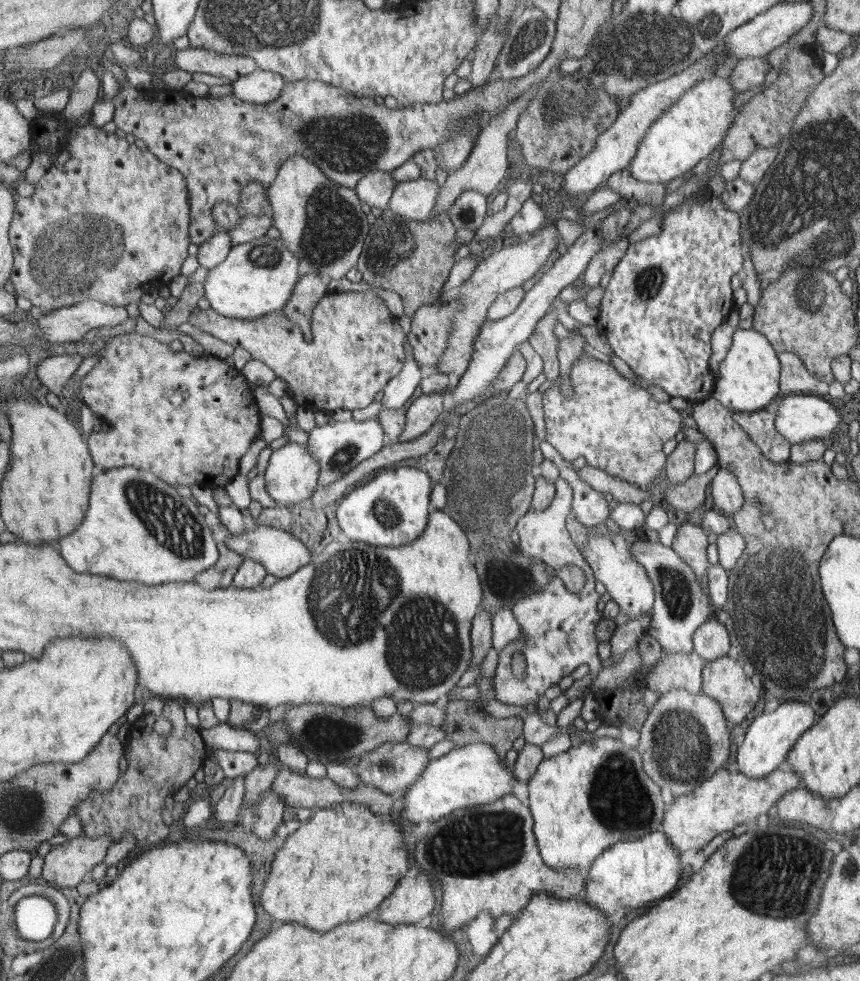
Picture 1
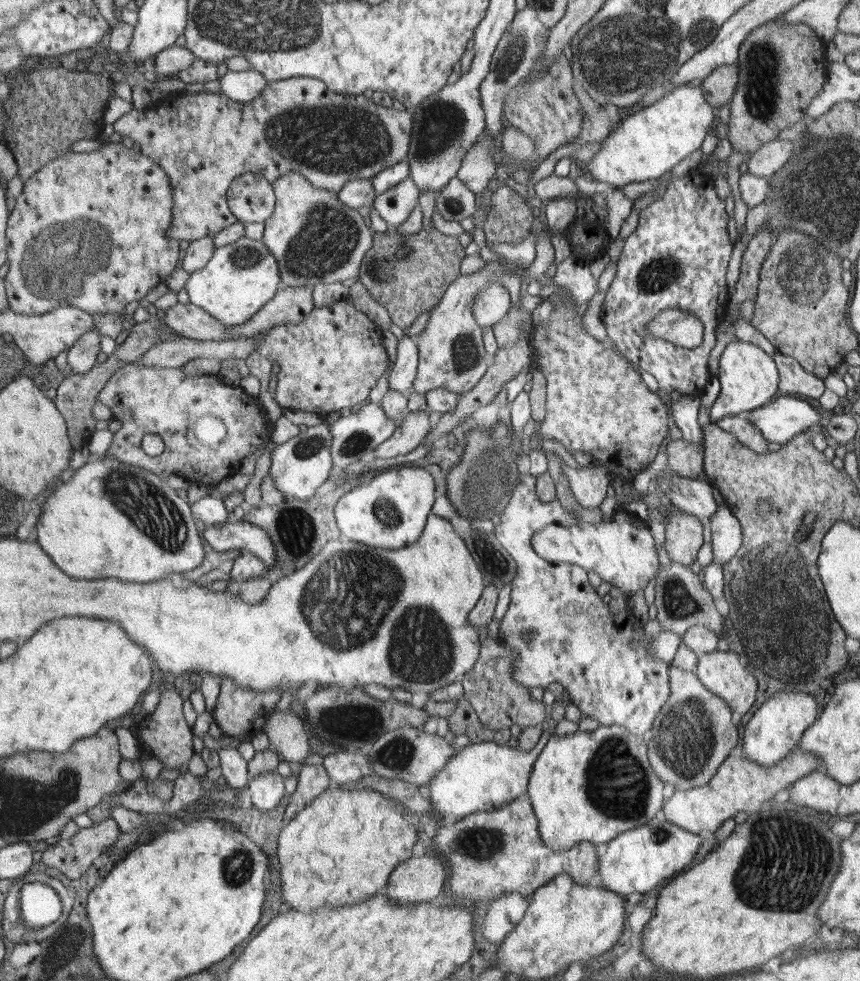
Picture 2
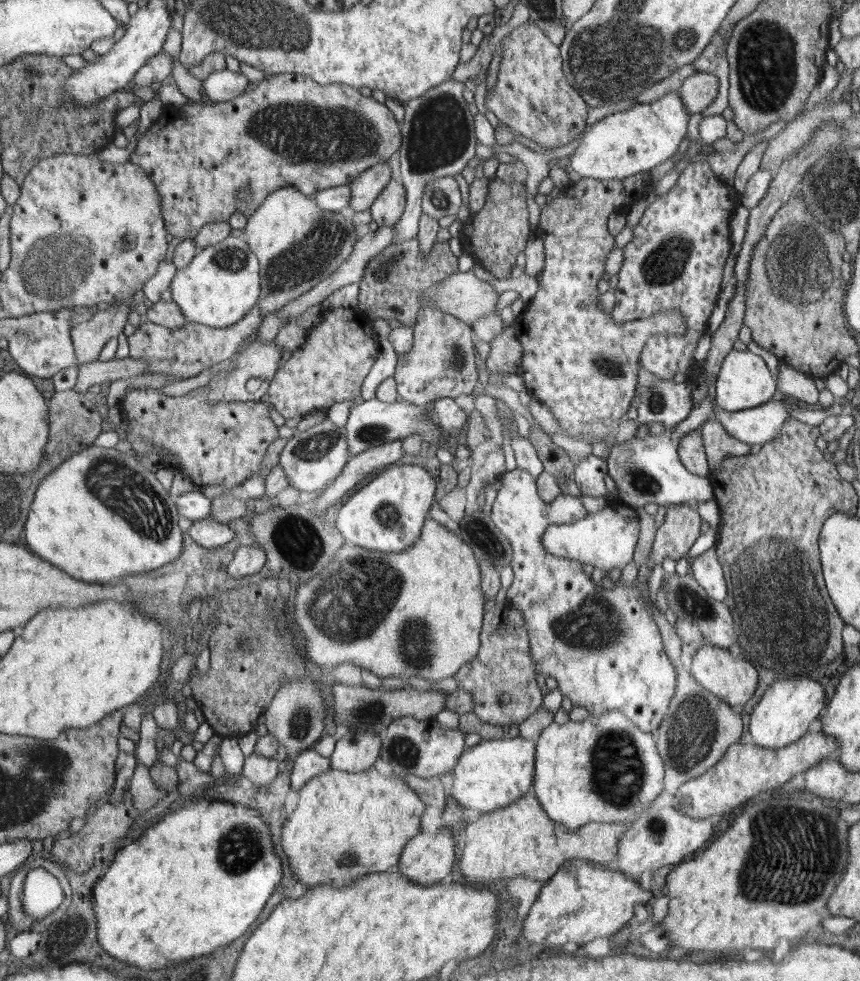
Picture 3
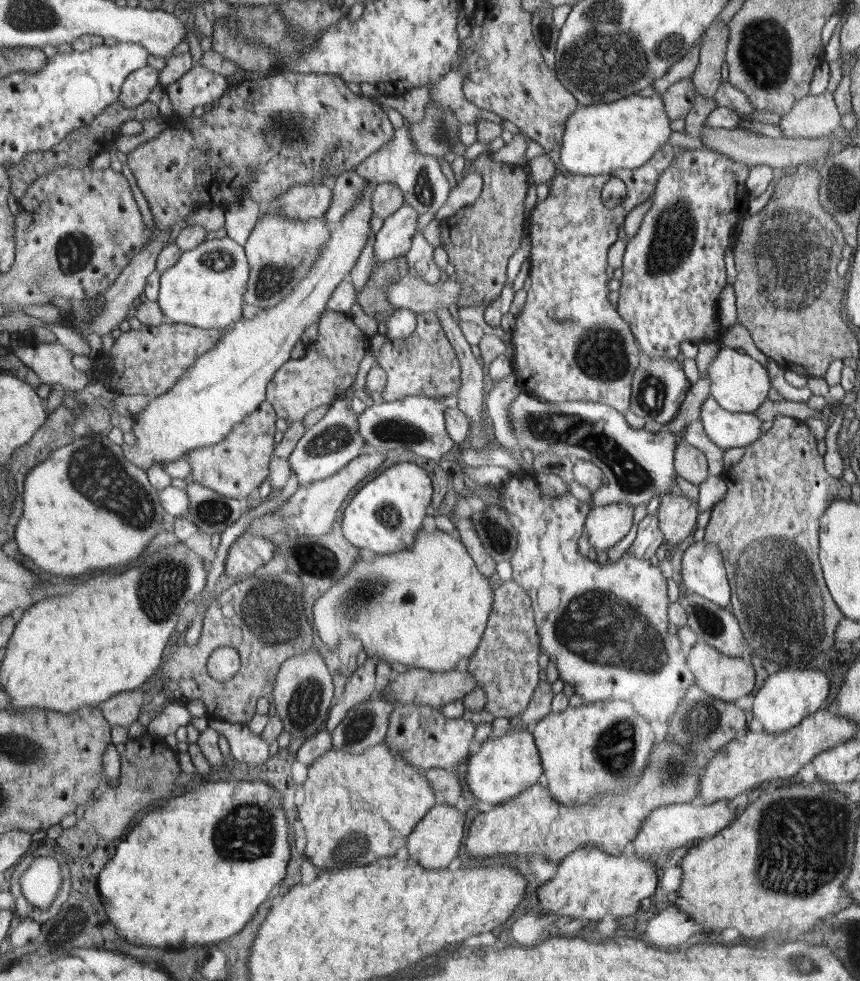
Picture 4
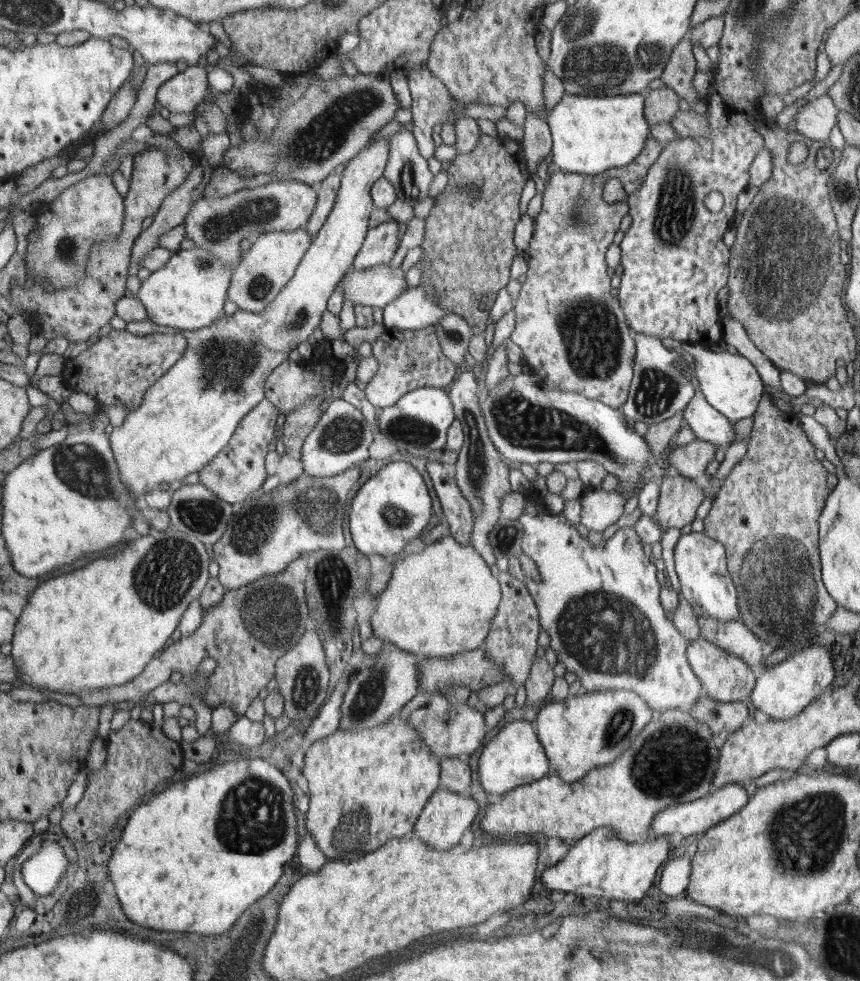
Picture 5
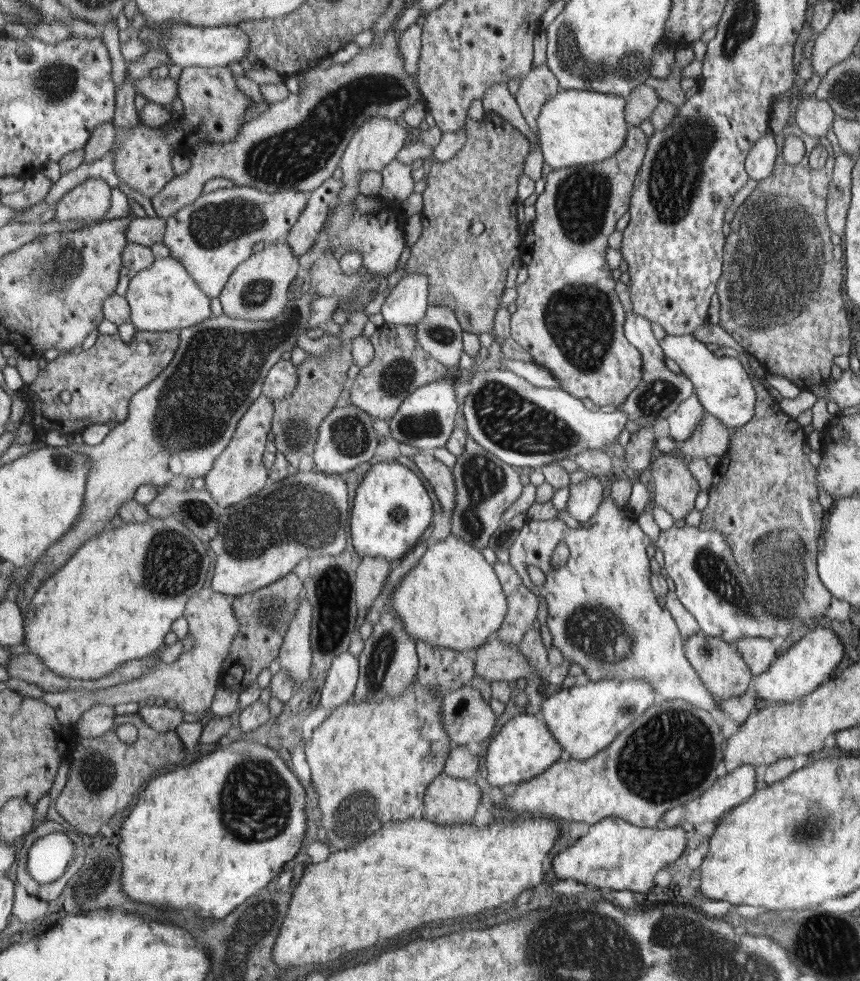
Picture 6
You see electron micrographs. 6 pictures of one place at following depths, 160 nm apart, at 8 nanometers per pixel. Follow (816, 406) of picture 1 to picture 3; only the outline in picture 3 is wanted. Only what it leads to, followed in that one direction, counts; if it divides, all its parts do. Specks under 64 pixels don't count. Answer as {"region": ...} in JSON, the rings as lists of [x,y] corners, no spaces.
{"region":[[[776,397],[770,401],[765,402],[763,405],[756,406],[756,408],[739,410],[738,412],[726,412],[715,403],[713,398],[713,419],[720,422],[722,426],[730,433],[734,438],[749,444],[766,444],[771,440],[779,437],[781,430],[783,429],[784,423],[790,417],[791,409],[795,406],[789,405],[785,400]]]}

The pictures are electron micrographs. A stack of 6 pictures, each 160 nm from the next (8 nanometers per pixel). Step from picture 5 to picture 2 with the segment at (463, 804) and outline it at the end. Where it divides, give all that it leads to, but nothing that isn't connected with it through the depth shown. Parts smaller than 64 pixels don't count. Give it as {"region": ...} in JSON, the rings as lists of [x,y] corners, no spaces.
{"region":[[[433,853],[410,857],[390,873],[384,892],[401,906],[431,902],[442,891],[447,866],[445,858]]]}

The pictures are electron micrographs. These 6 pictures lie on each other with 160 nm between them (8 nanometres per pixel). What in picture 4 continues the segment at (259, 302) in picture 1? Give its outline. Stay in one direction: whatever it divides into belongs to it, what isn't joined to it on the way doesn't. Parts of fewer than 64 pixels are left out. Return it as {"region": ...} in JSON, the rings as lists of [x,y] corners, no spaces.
{"region":[[[208,240],[183,252],[180,262],[160,276],[156,301],[167,322],[184,323],[201,329],[226,329],[242,319],[242,294],[246,293],[248,267],[244,248],[234,240]]]}

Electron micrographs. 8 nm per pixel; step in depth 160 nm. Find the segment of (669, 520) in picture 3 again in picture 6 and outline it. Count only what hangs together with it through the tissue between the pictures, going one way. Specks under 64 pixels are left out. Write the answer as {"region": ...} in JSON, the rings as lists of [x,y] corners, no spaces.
{"region":[[[664,453],[651,462],[652,478],[654,478],[654,502],[673,516],[676,523],[683,523],[686,515],[694,509],[694,500],[700,492],[697,480],[692,476],[689,465],[679,453]]]}

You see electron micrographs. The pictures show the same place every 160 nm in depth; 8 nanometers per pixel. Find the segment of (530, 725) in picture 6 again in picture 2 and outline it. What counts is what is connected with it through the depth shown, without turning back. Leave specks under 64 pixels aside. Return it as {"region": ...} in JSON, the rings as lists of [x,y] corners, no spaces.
{"region":[[[543,728],[543,735],[536,746],[526,752],[520,751],[519,747],[500,745],[494,741],[482,741],[459,748],[450,758],[450,762],[444,765],[427,785],[432,809],[450,821],[478,811],[494,810],[525,796],[533,764],[548,739],[549,729]]]}

